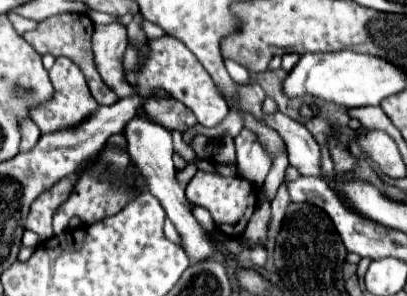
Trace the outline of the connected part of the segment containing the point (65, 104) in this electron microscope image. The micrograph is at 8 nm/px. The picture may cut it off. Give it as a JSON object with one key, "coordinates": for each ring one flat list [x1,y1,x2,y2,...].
{"coordinates":[[57,58,53,68,49,70,49,80,53,82,53,98,45,104,39,104,35,108,29,108,29,118,39,126,41,132,57,132,61,128,69,128,85,120,91,112,97,110,97,102,93,100,91,92,87,90,85,76,79,72,79,68,69,58]]}

